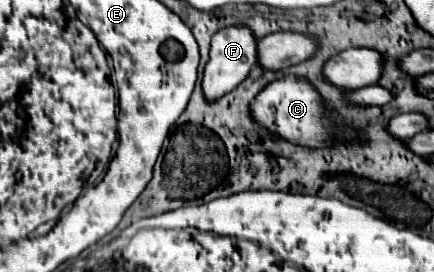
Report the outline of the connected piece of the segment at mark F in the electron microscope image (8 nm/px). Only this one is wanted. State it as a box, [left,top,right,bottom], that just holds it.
[202,25,258,101]

